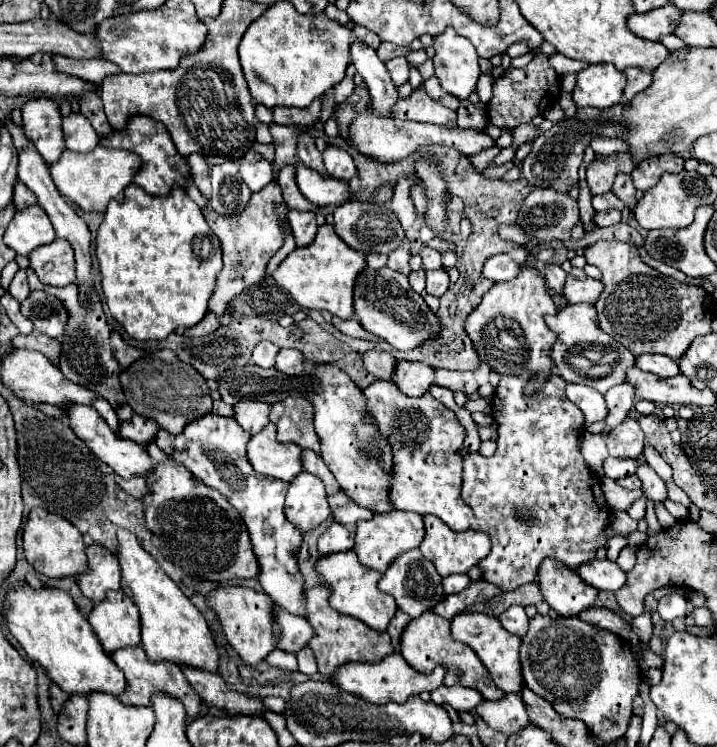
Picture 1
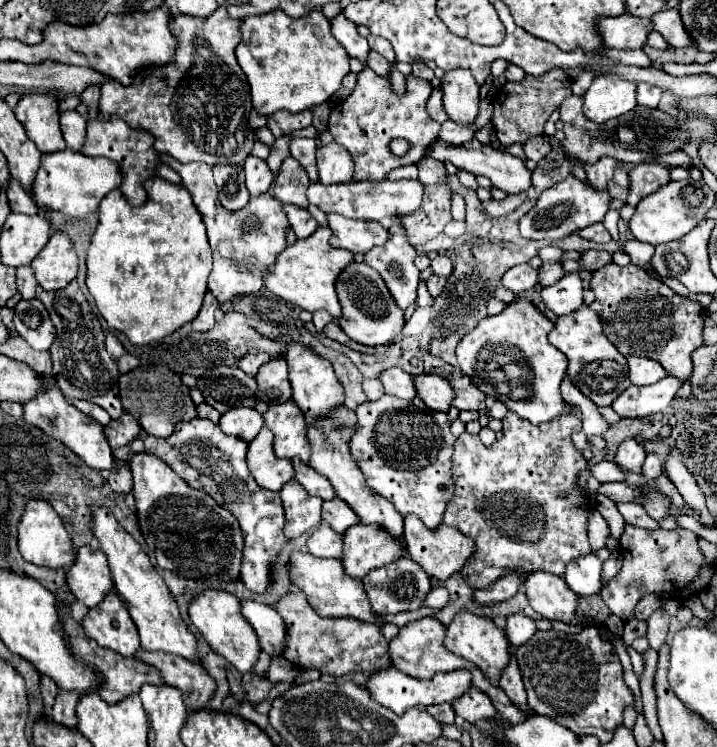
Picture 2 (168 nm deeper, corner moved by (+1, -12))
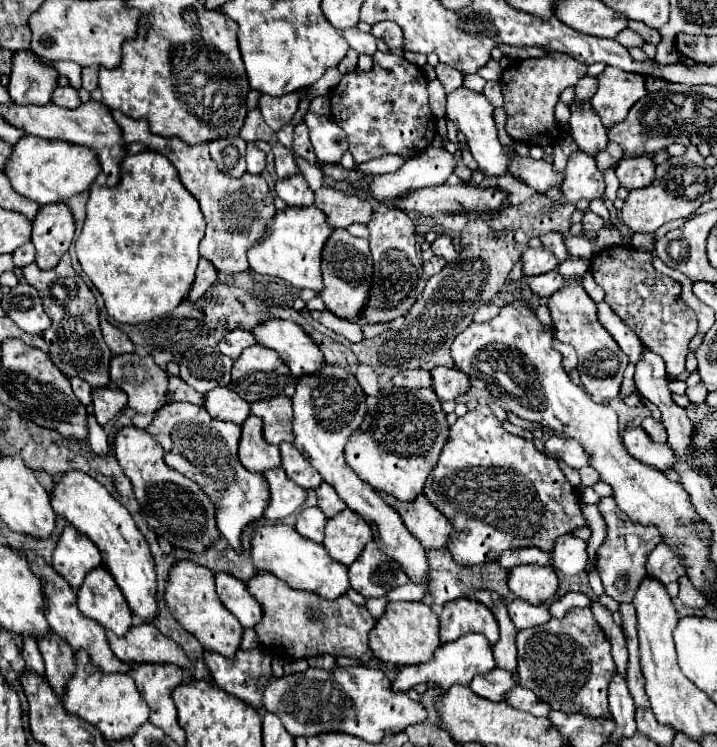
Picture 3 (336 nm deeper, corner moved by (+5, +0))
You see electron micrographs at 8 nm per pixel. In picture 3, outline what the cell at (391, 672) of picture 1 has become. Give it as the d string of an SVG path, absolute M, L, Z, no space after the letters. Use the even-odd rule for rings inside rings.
M466 634L454 642L442 644L430 662L426 664L412 664L412 666L404 666L400 668L400 674L394 682L394 692L408 692L410 688L414 688L416 684L434 684L440 686L442 690L454 686L454 684L470 684L470 680L476 674L484 674L490 672L492 668L496 668L494 664L494 654L492 654L492 644L486 640L486 636L480 634Z

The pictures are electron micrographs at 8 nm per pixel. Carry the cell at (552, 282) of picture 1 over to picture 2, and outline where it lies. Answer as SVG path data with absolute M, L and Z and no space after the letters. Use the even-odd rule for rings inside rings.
M544 262L542 268L538 270L538 284L542 288L548 288L548 286L554 286L554 282L558 282L566 272L562 270L562 264L560 262Z

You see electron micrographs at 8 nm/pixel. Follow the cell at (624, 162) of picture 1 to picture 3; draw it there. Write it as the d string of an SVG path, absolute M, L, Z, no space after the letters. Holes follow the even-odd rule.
M576 100L570 102L570 132L578 148L586 154L592 154L606 148L608 144L608 128L598 120L590 102L578 104Z

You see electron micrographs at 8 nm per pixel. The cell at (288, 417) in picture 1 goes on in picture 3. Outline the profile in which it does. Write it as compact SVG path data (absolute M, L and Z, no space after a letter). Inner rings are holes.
M276 396L270 400L254 402L252 414L260 416L264 422L264 440L268 444L292 442L292 400L286 396Z

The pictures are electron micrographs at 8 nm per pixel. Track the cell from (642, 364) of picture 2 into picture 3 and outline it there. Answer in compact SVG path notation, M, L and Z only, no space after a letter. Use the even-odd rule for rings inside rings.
M606 302L598 304L598 320L608 330L608 334L616 340L616 344L622 348L622 352L626 356L630 356L630 362L638 362L638 358L642 356L642 342L622 322L622 318L614 310L610 310L610 306Z

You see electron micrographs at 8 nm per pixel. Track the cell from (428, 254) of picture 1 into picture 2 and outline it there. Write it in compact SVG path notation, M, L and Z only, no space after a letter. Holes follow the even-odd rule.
M440 254L438 258L434 258L432 260L432 272L436 274L436 276L450 276L450 272L452 272L452 262L450 262L450 258L446 256L446 254Z

